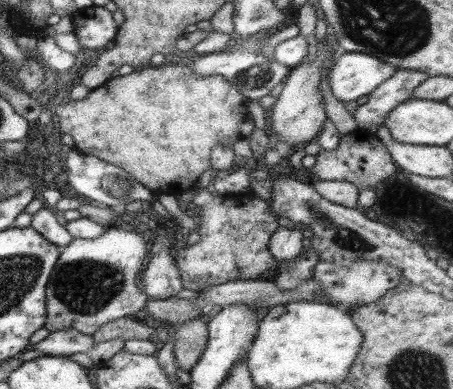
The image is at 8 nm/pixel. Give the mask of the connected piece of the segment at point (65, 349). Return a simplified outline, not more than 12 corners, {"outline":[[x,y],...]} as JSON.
{"outline":[[76,329],[50,332],[30,348],[46,356],[87,353],[96,341]]}

